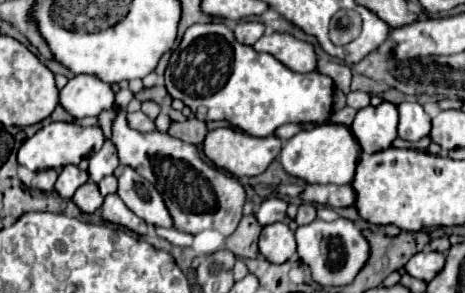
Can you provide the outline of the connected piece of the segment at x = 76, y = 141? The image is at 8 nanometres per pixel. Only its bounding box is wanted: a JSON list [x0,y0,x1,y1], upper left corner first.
[18,123,104,171]

